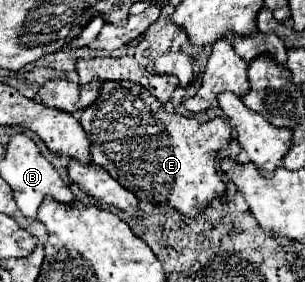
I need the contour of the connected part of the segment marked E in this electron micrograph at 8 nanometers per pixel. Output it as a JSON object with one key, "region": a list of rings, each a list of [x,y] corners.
{"region":[[[104,82],[98,100],[80,112],[80,124],[92,144],[92,162],[104,168],[114,180],[118,180],[140,200],[152,204],[168,204],[180,214],[194,218],[200,214],[200,210],[208,208],[214,198],[226,194],[226,184],[216,172],[216,154],[230,144],[232,130],[222,118],[198,122],[196,118],[170,114],[142,86],[136,86],[132,82]]]}

